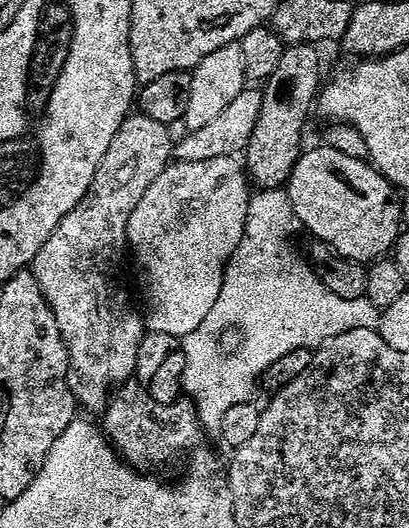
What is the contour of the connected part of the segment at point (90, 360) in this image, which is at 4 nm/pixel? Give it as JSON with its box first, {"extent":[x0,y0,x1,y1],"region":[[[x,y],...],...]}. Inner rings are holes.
{"extent":[32,112,172,412],"region":[[[141,112],[127,114],[120,128],[116,128],[116,136],[112,136],[112,144],[108,144],[108,152],[104,152],[104,160],[100,160],[100,168],[96,168],[96,176],[92,176],[88,192],[84,192],[76,208],[72,208],[72,212],[56,224],[52,236],[44,240],[40,252],[36,252],[34,257],[32,273],[56,316],[60,336],[64,336],[66,341],[70,357],[68,388],[81,409],[83,406],[95,412],[105,410],[112,391],[122,383],[131,381],[134,374],[144,333],[144,318],[130,303],[130,294],[122,283],[122,274],[118,269],[122,266],[122,253],[126,254],[128,250],[126,229],[129,216],[148,186],[171,162],[172,141],[167,126]]]}

